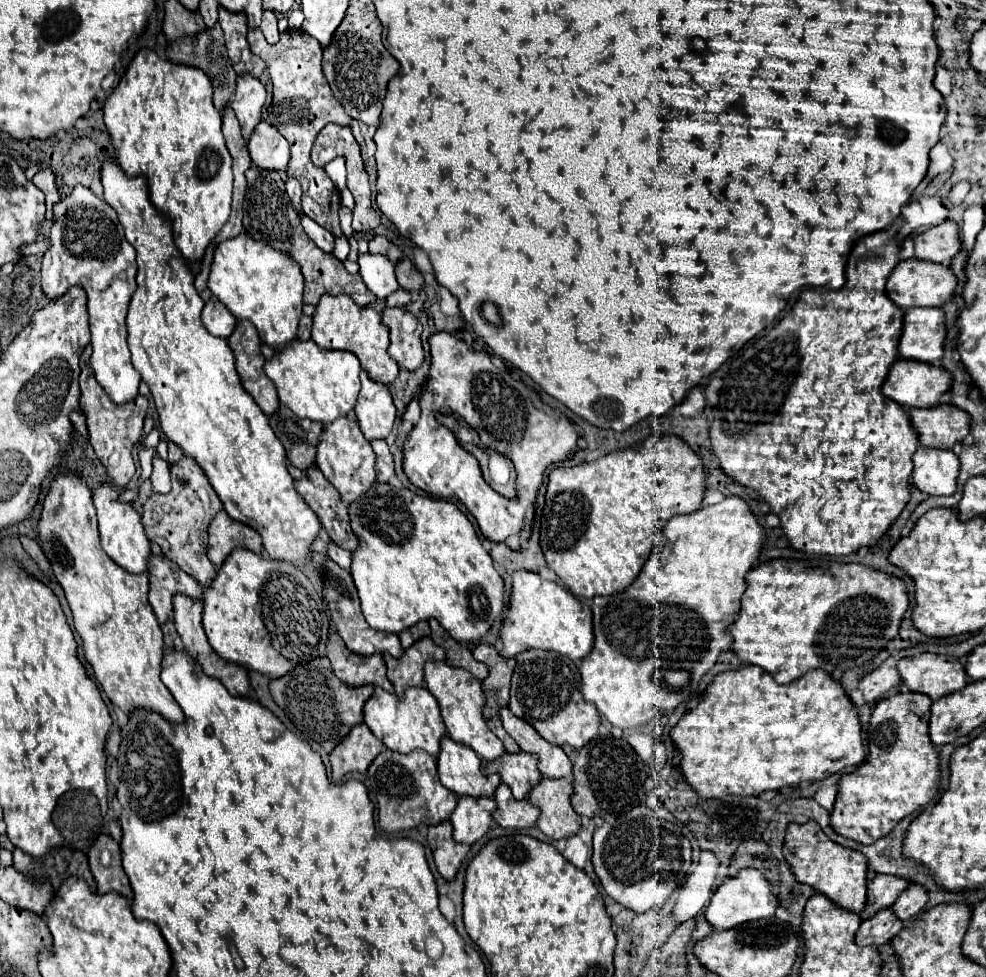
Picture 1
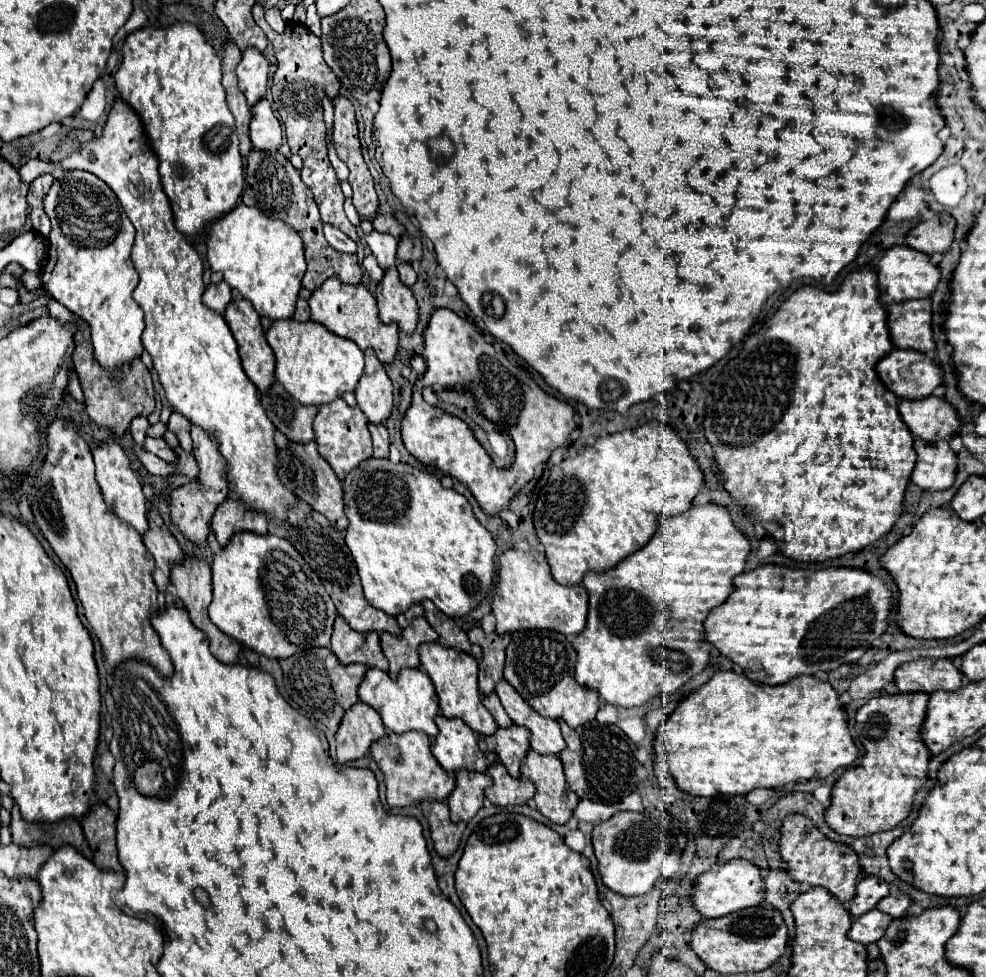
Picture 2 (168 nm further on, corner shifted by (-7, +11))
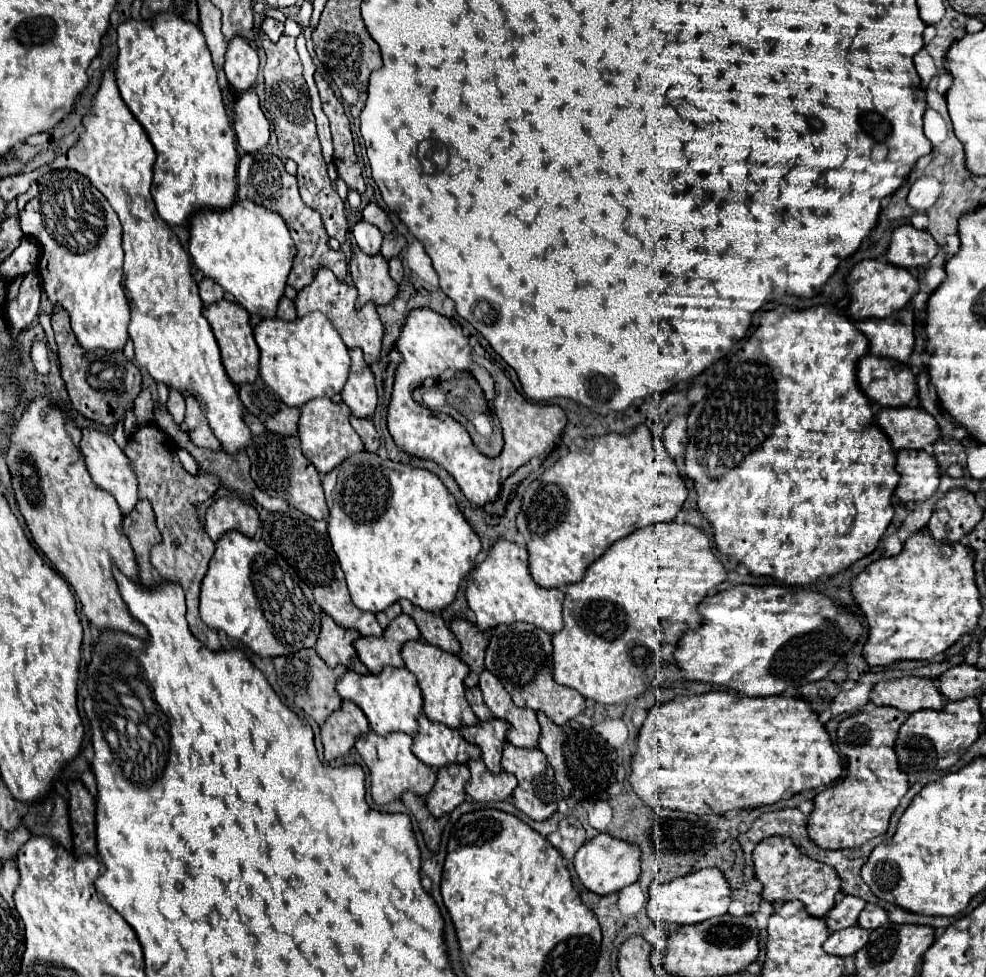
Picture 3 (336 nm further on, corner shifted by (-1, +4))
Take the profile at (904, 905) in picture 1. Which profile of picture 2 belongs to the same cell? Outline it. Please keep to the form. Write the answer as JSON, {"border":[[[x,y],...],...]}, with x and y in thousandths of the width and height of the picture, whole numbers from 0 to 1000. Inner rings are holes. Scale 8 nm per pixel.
{"border":[[[905,909],[905,913],[897,921],[892,921],[892,925],[888,929],[892,929],[895,933],[899,933],[899,936],[903,936],[907,940],[913,940],[913,938],[917,938],[921,933],[923,925],[925,925],[925,919],[919,913]]]}

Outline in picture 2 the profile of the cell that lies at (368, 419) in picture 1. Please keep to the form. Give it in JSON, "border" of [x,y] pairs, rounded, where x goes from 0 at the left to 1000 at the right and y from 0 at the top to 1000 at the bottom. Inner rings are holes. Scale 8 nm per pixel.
{"border":[[[373,356],[369,362],[371,362],[371,377],[359,403],[365,420],[377,434],[391,434],[400,418],[398,391],[389,379],[389,373],[381,366],[379,358]]]}

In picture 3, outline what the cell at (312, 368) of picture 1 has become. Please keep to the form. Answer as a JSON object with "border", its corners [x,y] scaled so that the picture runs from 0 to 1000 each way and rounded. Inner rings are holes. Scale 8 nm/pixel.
{"border":[[[318,318],[300,329],[272,324],[258,335],[258,345],[264,355],[264,386],[290,415],[306,417],[314,408],[339,406],[347,400],[355,363],[331,322]]]}

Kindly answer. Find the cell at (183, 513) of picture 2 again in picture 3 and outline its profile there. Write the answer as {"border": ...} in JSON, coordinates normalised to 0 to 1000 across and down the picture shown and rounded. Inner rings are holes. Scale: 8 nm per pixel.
{"border":[[[189,402],[187,408],[189,408],[189,429],[187,429],[187,433],[191,435],[191,445],[193,445],[195,453],[201,455],[201,458],[217,460],[217,462],[223,460],[223,451],[217,447],[215,439],[211,437],[211,431],[205,423],[201,408],[193,402]]]}

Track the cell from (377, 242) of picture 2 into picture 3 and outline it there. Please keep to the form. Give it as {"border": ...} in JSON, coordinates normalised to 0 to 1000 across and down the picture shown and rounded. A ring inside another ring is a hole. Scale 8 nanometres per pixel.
{"border":[[[363,224],[357,232],[357,241],[363,249],[363,253],[373,259],[373,261],[379,261],[385,257],[385,251],[387,251],[387,238],[381,230],[369,226],[369,224]]]}

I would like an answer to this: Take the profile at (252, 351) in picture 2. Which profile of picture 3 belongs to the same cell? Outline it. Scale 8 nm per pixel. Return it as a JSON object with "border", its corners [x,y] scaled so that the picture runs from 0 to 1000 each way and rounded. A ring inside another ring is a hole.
{"border":[[[223,306],[221,310],[215,310],[205,316],[205,322],[211,327],[215,341],[221,349],[223,355],[223,365],[225,374],[229,378],[229,384],[235,388],[235,392],[254,392],[254,388],[262,386],[262,369],[264,369],[264,359],[256,343],[256,335],[252,329],[252,318],[245,316],[241,310],[233,310],[229,306]]]}

